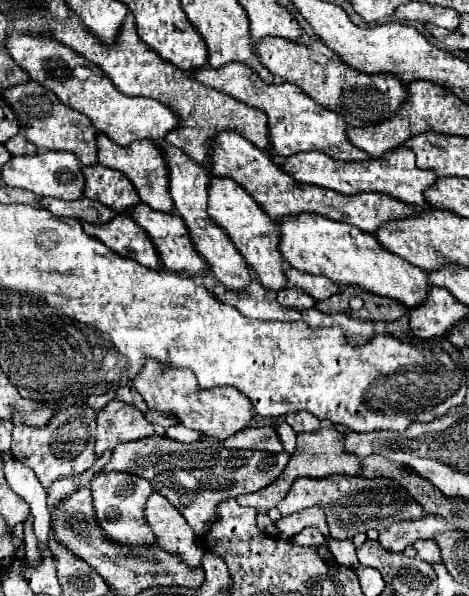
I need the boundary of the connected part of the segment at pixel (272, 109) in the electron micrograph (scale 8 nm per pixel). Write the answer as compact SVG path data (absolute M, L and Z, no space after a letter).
M241 62L225 64L219 70L201 68L201 70L195 70L193 76L209 88L229 94L229 96L237 98L239 102L245 102L247 106L263 110L269 118L269 138L273 144L273 152L279 156L293 156L297 152L319 150L319 152L331 156L333 160L343 160L343 162L369 160L369 154L365 150L361 150L349 142L349 138L347 138L349 124L339 114L333 114L333 110L325 110L323 106L317 106L317 102L313 102L301 88L297 88L289 82L265 84L249 66L245 66Z

